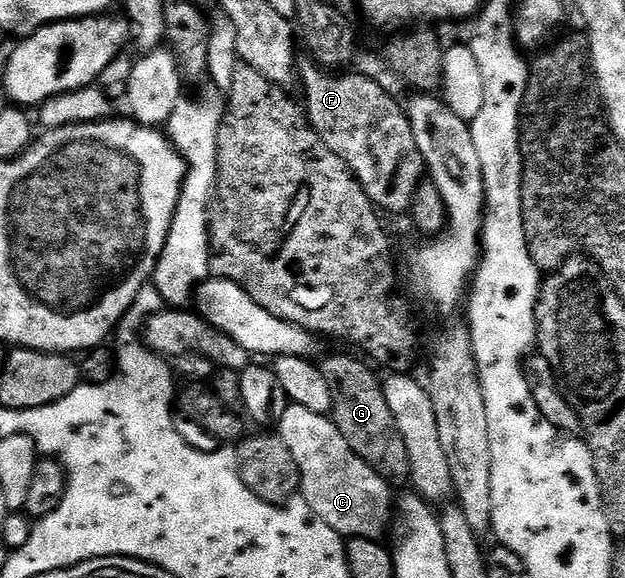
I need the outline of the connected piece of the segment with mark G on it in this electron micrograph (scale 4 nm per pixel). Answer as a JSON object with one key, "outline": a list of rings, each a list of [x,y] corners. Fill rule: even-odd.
{"outline":[[[328,355],[324,363],[319,364],[321,373],[332,387],[331,418],[342,437],[346,437],[350,449],[354,449],[354,453],[365,459],[389,484],[407,484],[410,479],[410,457],[396,427],[394,413],[390,413],[390,405],[386,405],[381,376],[376,376],[371,371],[373,368],[363,358],[360,359],[352,355]]]}

